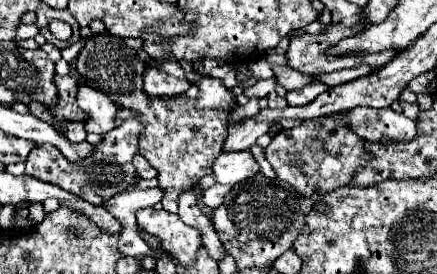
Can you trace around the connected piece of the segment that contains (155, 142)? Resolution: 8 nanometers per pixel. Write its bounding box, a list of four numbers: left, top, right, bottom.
[74,31,228,213]

